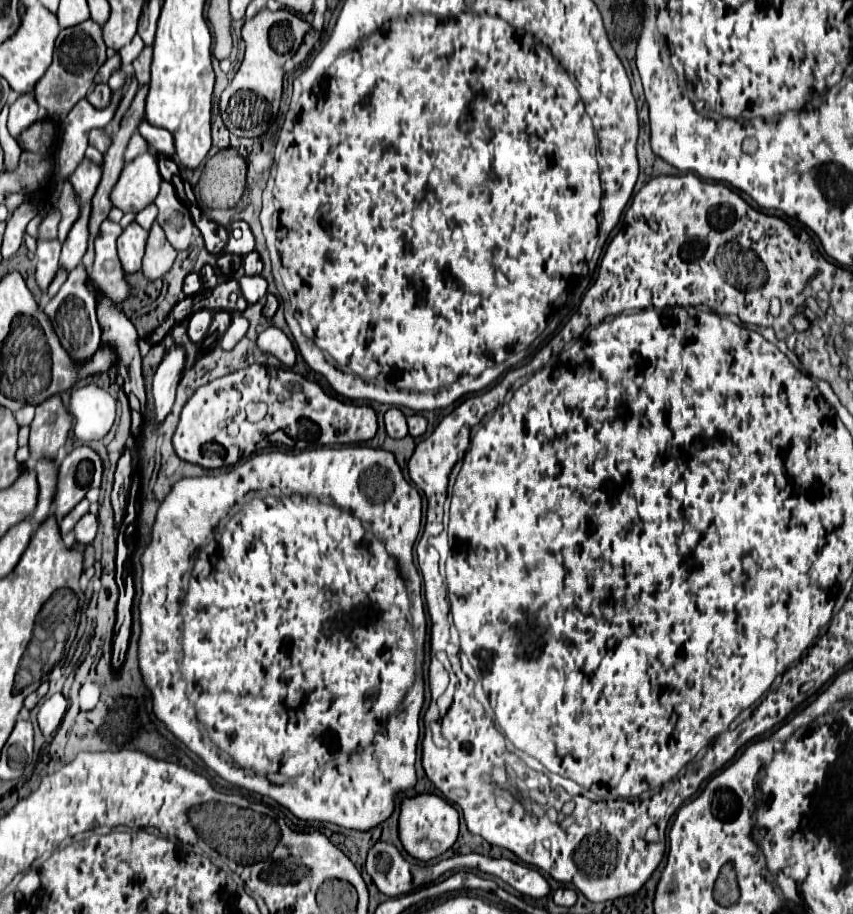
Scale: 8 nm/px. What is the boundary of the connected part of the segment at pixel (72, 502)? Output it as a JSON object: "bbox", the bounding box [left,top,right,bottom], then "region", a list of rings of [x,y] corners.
{"bbox":[53,447,103,521],"region":[[[75,447],[61,463],[59,463],[59,473],[57,473],[57,491],[53,497],[53,505],[55,511],[53,515],[57,517],[57,521],[61,521],[87,493],[87,487],[79,487],[75,481],[75,473],[81,461],[89,461],[93,465],[93,481],[91,487],[99,487],[101,483],[101,473],[103,473],[103,465],[99,455],[91,449],[91,447]]]}

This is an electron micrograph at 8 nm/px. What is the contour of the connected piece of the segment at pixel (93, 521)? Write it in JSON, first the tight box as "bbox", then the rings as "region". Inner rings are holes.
{"bbox":[75,513,97,545],"region":[[[91,513],[83,515],[81,521],[75,525],[75,539],[77,539],[77,543],[83,543],[83,545],[93,543],[95,533],[97,533],[97,517],[91,515]]]}

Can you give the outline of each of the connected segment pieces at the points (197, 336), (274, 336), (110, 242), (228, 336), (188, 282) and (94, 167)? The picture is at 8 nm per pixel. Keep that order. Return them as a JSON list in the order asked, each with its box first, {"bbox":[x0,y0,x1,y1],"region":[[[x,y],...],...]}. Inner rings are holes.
[{"bbox":[187,309,213,343],"region":[[[201,309],[199,313],[193,313],[189,317],[189,321],[187,321],[187,335],[193,343],[199,343],[205,337],[205,333],[207,333],[207,329],[211,325],[212,318],[213,313],[209,309]]]},{"bbox":[257,325,295,367],"region":[[[273,325],[267,327],[259,335],[257,345],[259,345],[261,351],[275,355],[283,365],[287,365],[287,367],[295,365],[295,347],[279,327],[273,327]]]},{"bbox":[91,219,129,305],"region":[[[109,219],[103,221],[99,235],[95,237],[95,265],[91,279],[99,293],[109,297],[115,305],[121,305],[129,297],[129,285],[117,257],[117,237],[121,235],[121,225]]]},{"bbox":[221,313,249,351],"region":[[[235,313],[233,319],[231,319],[229,329],[225,331],[225,335],[223,335],[223,339],[221,339],[221,347],[223,347],[225,351],[233,349],[233,347],[243,339],[243,335],[247,333],[247,327],[249,327],[249,321],[247,321],[243,315]]]},{"bbox":[183,273,201,295],"region":[[[191,273],[191,275],[185,277],[185,285],[183,285],[185,295],[193,295],[193,293],[197,293],[199,287],[201,287],[201,279],[199,279],[197,273]]]},{"bbox":[69,157,101,203],"region":[[[83,157],[81,163],[77,165],[77,169],[69,175],[69,183],[73,185],[73,189],[81,197],[81,201],[89,203],[99,185],[99,177],[101,177],[101,165]]]}]

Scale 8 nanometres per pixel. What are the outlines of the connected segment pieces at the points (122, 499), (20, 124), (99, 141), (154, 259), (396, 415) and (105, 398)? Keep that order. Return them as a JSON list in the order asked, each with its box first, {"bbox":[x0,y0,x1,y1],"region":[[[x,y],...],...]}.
[{"bbox":[111,449,133,529],"region":[[[127,449],[117,463],[115,483],[113,483],[113,491],[111,491],[111,505],[115,511],[115,529],[119,529],[123,517],[125,517],[127,495],[131,489],[131,473],[133,473],[133,459],[131,459],[131,453]]]},{"bbox":[9,93,37,139],"region":[[[31,93],[21,95],[9,109],[9,133],[13,139],[17,139],[25,129],[29,129],[37,121],[37,103],[31,97]]]},{"bbox":[89,129,109,153],"region":[[[95,129],[95,131],[91,131],[91,137],[89,137],[89,145],[93,145],[93,147],[97,147],[101,153],[103,151],[107,151],[107,145],[109,145],[109,135],[105,135],[105,131],[103,129]]]},{"bbox":[143,221,177,279],"region":[[[155,221],[155,225],[149,231],[147,251],[145,251],[145,257],[143,257],[143,273],[145,273],[145,277],[147,279],[163,277],[171,269],[175,257],[177,257],[177,251],[167,241],[161,225]]]},{"bbox":[385,407,407,439],"region":[[[391,407],[385,413],[385,429],[387,429],[387,435],[393,439],[401,439],[407,435],[407,419],[401,413],[401,409]]]},{"bbox":[67,383,115,443],"region":[[[95,383],[73,385],[67,409],[73,417],[75,439],[85,443],[103,439],[115,421],[115,399]]]}]

